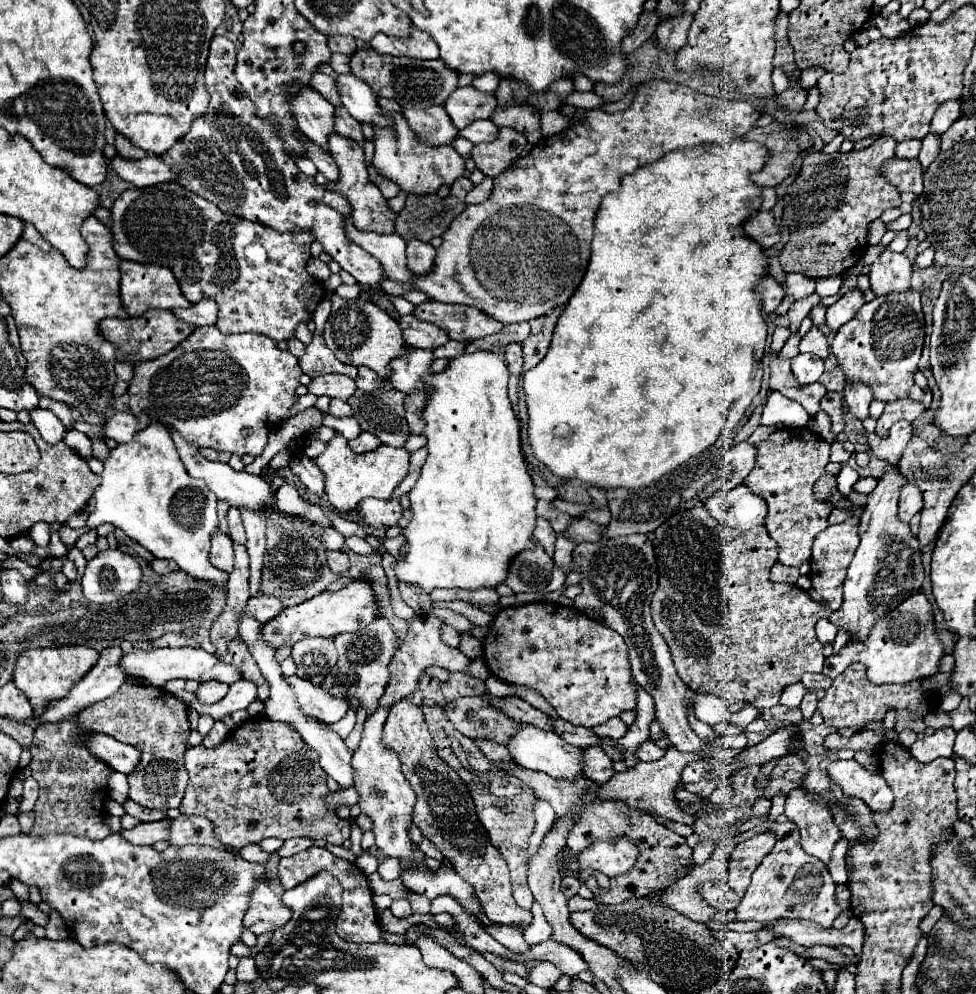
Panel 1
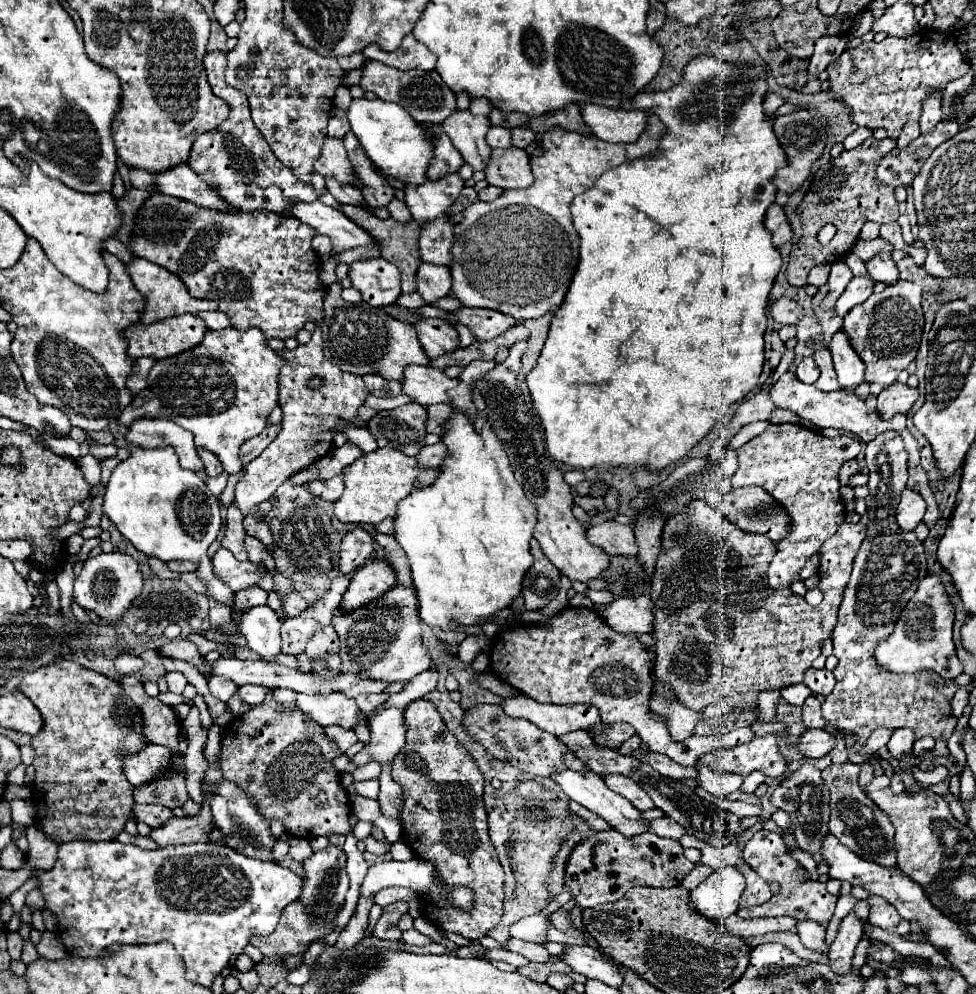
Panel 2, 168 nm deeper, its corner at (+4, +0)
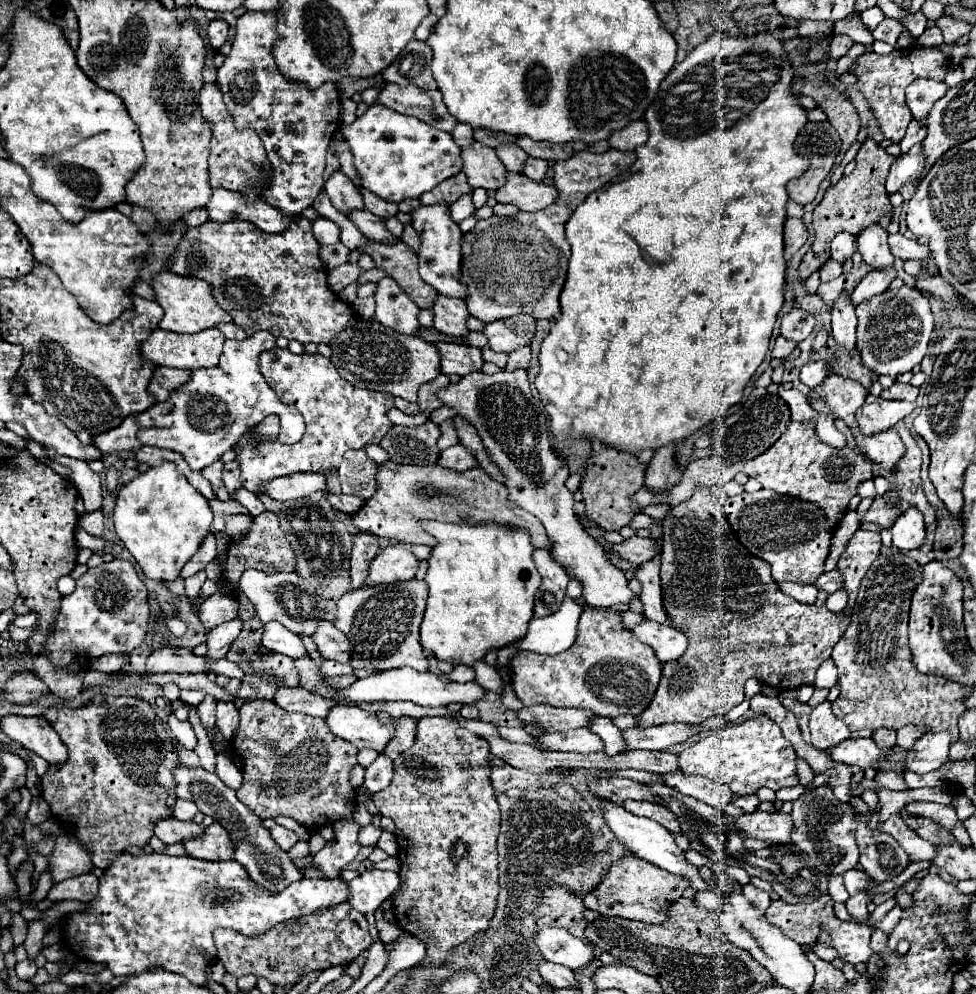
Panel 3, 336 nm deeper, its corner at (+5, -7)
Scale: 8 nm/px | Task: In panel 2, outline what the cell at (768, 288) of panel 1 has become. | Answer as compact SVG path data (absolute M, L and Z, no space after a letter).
M780 297L770 303L770 315L780 325L794 325L798 319L802 319L804 311L790 297Z

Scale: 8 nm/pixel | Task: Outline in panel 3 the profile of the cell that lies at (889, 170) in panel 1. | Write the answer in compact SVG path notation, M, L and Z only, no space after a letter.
M913 146L907 154L901 154L895 164L891 166L889 178L887 178L887 192L893 194L897 192L903 184L919 180L925 168L925 156L923 156L923 148L921 146Z

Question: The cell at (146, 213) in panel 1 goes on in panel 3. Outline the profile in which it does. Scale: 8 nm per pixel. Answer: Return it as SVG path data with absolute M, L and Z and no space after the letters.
M233 218L227 222L205 222L203 226L189 228L169 264L169 270L181 276L195 276L207 280L213 286L217 304L227 310L237 326L247 334L269 330L275 338L285 336L301 344L331 344L339 330L345 330L355 322L353 306L339 300L327 286L327 270L319 260L319 242L313 236L311 222L307 218L291 218L291 226L279 234L261 232L253 222Z

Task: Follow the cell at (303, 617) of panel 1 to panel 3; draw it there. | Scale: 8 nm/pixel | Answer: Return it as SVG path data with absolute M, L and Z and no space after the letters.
M395 544L383 548L369 568L369 578L365 584L393 584L415 578L419 568L419 558L413 554L411 544Z

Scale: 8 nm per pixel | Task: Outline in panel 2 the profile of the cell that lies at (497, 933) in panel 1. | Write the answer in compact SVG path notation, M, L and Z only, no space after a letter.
M508 939L506 949L524 955L528 961L538 961L538 963L560 961L560 957L550 957L548 951L544 949L544 945L540 945L540 943L528 943L528 941L520 941L520 939Z

